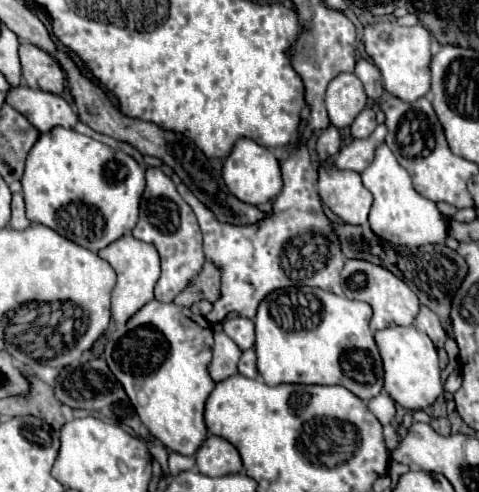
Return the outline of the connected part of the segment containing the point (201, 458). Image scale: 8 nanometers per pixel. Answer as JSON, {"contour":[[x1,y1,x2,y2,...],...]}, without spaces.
{"contour":[[208,436,196,452,196,466,206,476,226,476,242,472,238,450,220,436]]}

